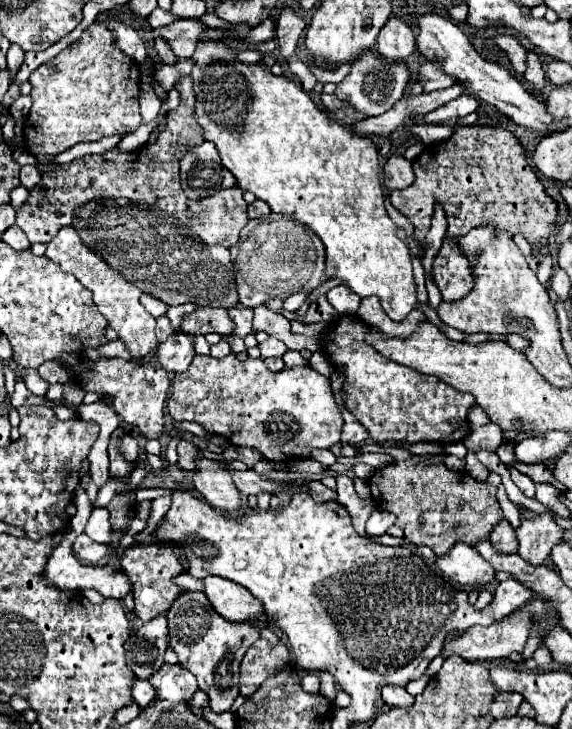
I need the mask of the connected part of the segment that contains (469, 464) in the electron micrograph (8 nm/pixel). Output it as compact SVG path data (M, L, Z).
M468 451L468 455L466 455L466 471L468 471L468 475L472 475L476 481L486 481L486 477L490 475L490 471L478 461L476 453L472 453L472 451Z

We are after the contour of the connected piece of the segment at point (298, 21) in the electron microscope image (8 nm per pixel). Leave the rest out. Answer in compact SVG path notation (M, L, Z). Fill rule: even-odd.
M284 7L278 15L278 25L276 25L276 37L278 37L278 49L284 59L288 59L298 45L300 33L304 31L306 21L292 9Z

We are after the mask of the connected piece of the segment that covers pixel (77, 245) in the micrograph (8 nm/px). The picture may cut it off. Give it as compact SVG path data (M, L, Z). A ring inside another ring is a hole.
M72 227L60 229L58 235L48 243L46 257L52 259L54 263L58 263L64 271L76 275L80 283L88 283L88 289L96 295L96 307L98 307L98 311L106 317L108 325L118 333L118 337L122 341L126 341L128 351L134 357L146 357L148 353L152 353L156 349L156 345L158 345L156 335L154 335L156 321L140 305L140 301L138 301L140 289L136 289L132 283L128 283L120 273L116 273L114 269L110 269L106 265L106 261L98 253L94 253L92 249L88 249L86 245L82 245L76 229L72 229Z

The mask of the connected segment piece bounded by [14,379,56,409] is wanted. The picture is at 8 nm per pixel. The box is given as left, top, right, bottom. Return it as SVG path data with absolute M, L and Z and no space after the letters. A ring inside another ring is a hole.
M22 379L16 381L16 397L14 397L14 409L22 407L22 405L46 405L46 407L56 407L52 401L48 401L46 397L36 397L34 393L28 391L26 383Z

